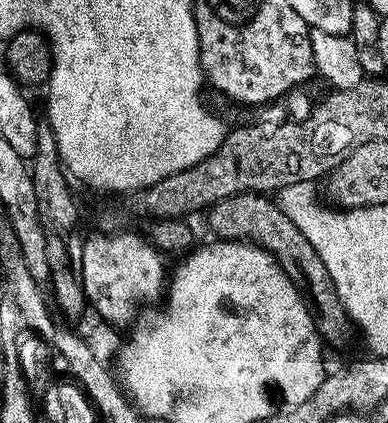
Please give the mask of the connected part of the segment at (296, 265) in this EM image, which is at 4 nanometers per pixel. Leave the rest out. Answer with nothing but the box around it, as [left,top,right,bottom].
[206,194,354,346]

